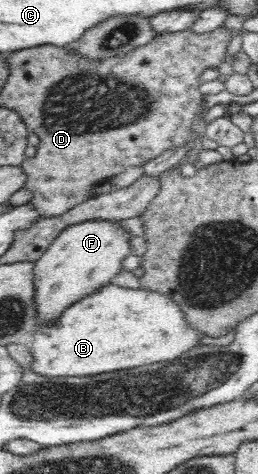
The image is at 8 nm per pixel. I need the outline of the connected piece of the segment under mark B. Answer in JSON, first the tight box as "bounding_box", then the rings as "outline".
{"bounding_box":[30,284,207,377],"outline":[[[114,284],[105,285],[95,291],[83,301],[67,308],[61,315],[55,327],[37,327],[34,333],[34,342],[31,352],[33,352],[33,365],[30,369],[35,373],[50,377],[85,377],[87,375],[97,376],[119,369],[129,369],[129,367],[141,367],[141,365],[151,365],[159,361],[171,361],[177,359],[181,353],[187,353],[191,349],[203,347],[201,340],[207,337],[206,333],[199,332],[193,328],[185,312],[181,311],[181,306],[167,294],[159,291],[125,288]]]}

